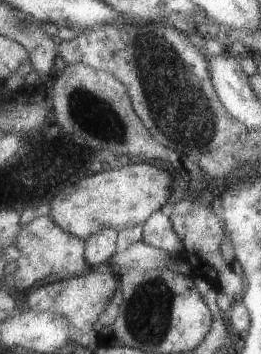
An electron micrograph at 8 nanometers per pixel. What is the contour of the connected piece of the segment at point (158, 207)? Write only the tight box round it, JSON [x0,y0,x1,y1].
[49,161,175,239]

